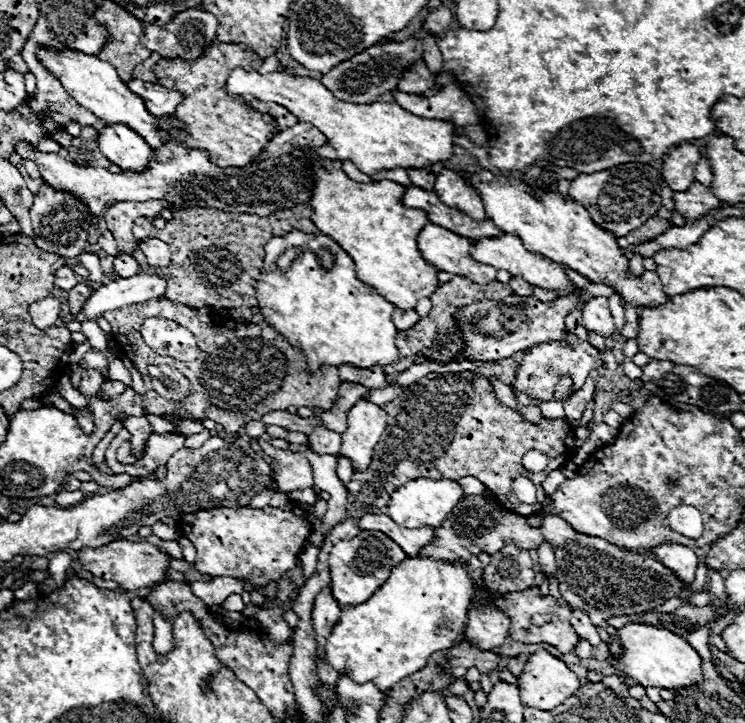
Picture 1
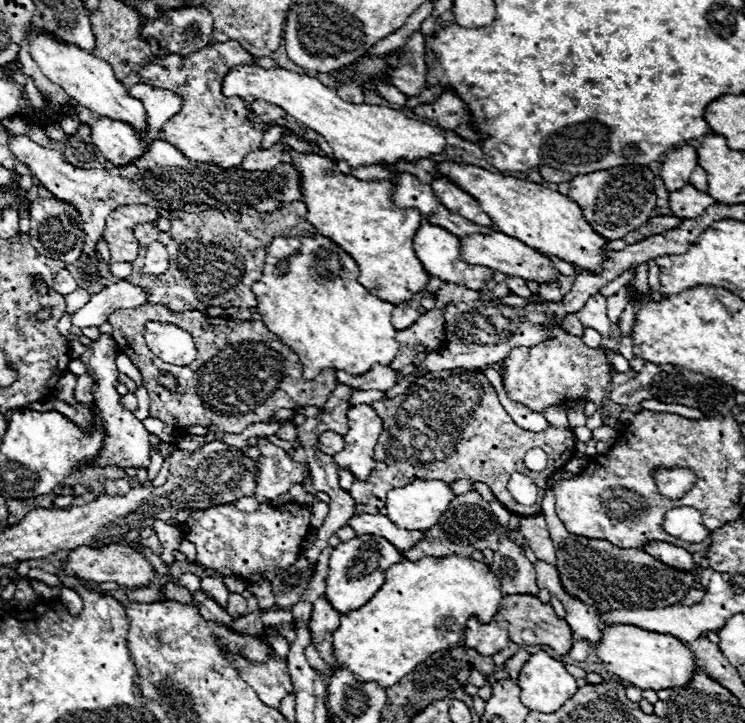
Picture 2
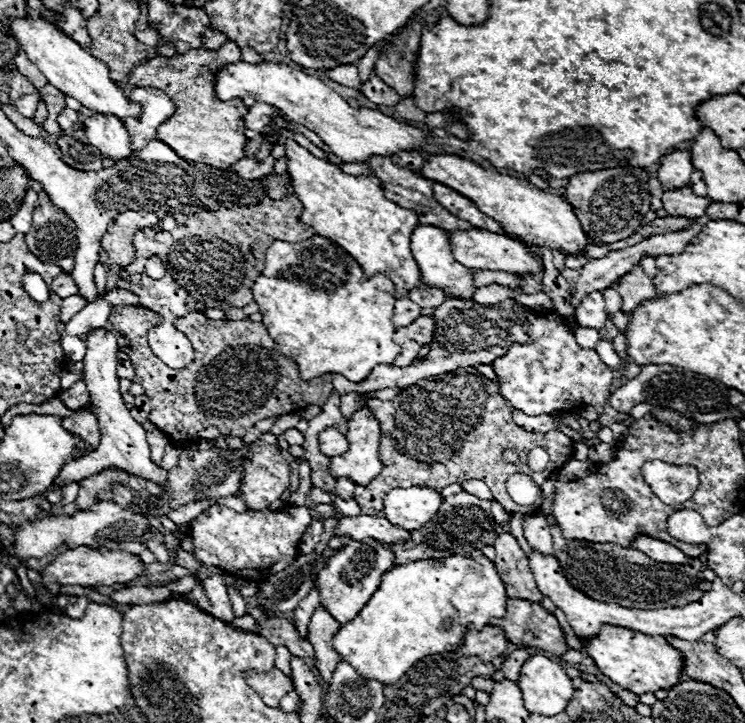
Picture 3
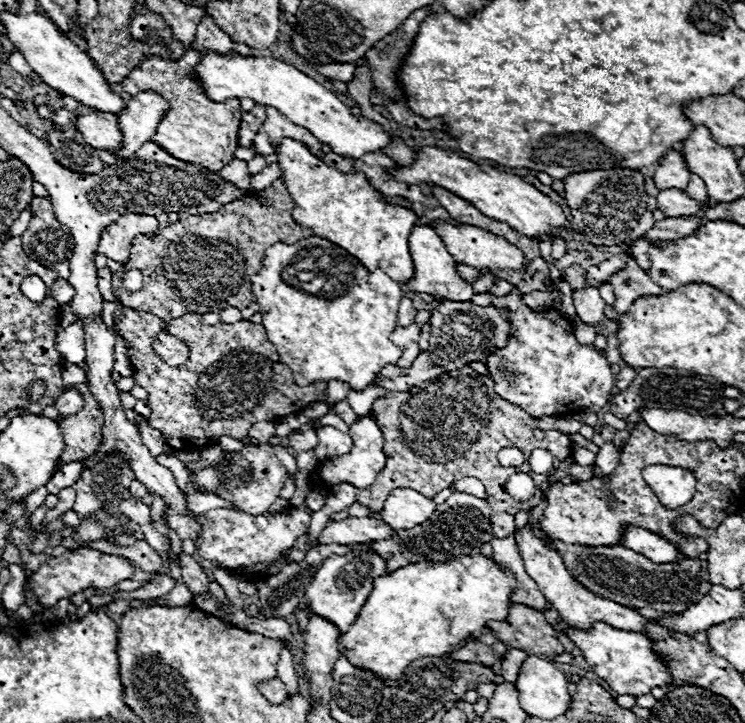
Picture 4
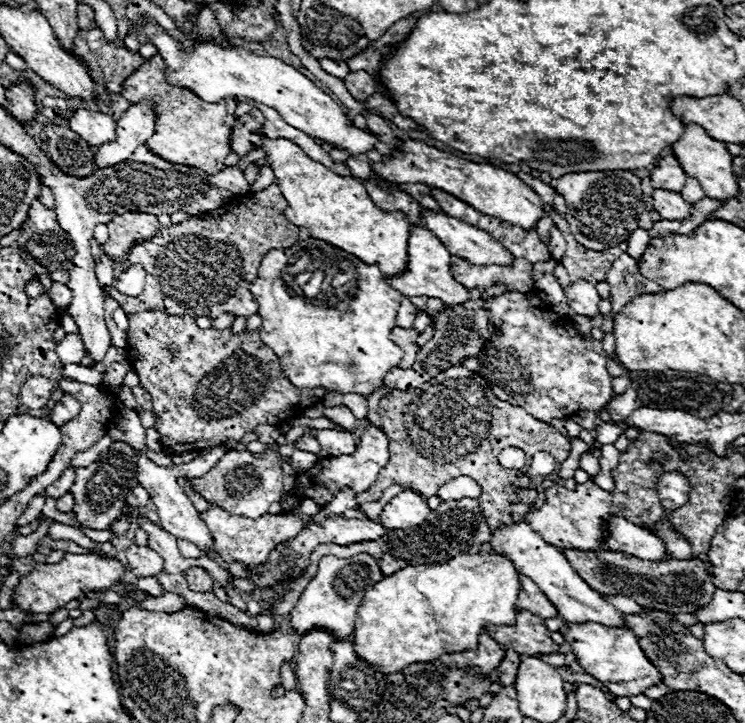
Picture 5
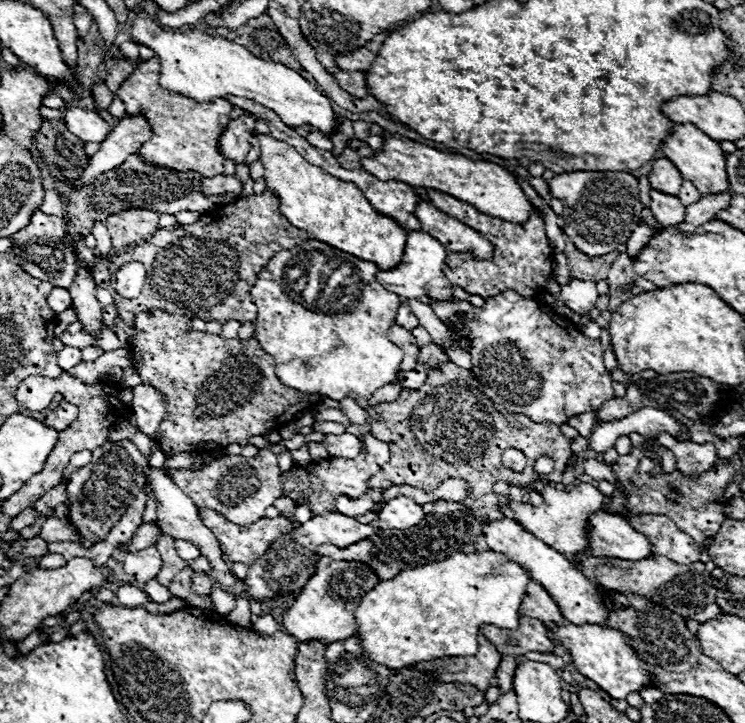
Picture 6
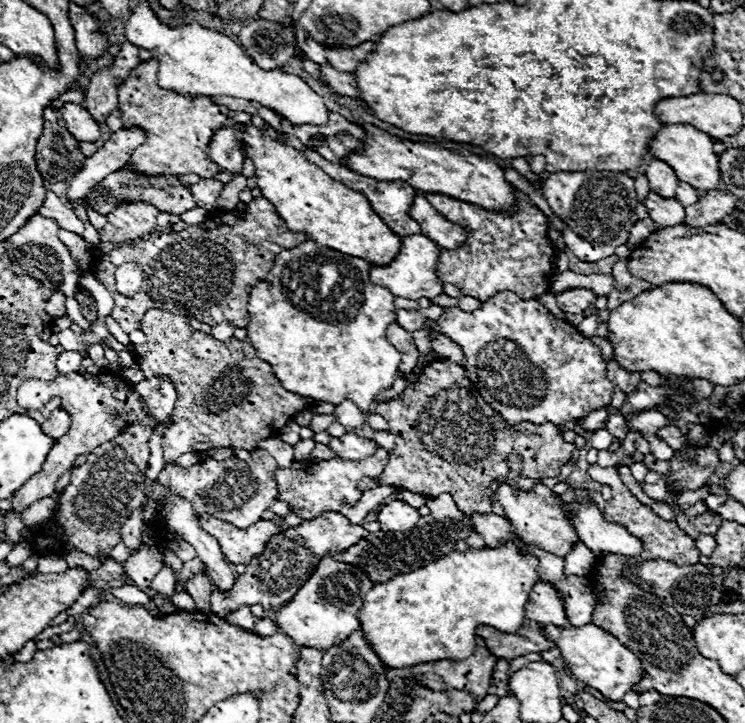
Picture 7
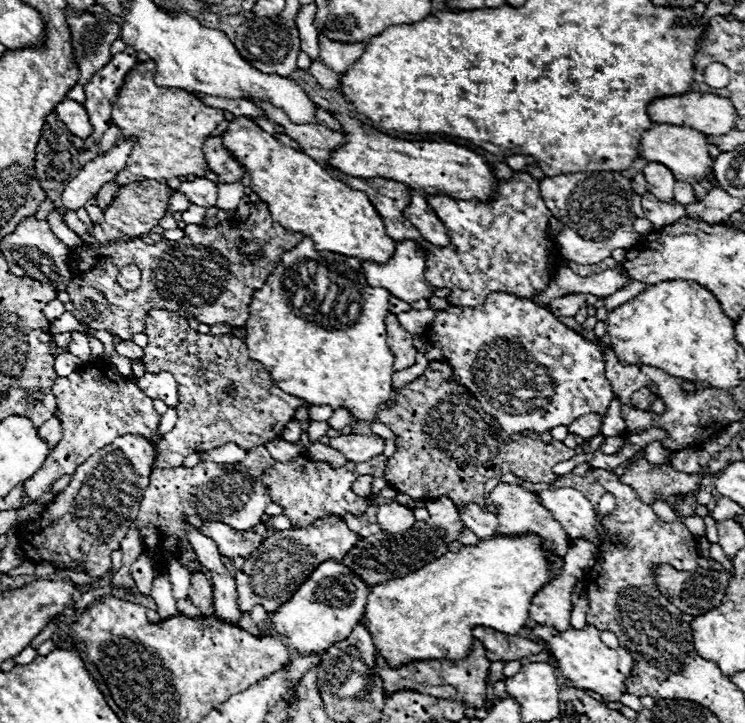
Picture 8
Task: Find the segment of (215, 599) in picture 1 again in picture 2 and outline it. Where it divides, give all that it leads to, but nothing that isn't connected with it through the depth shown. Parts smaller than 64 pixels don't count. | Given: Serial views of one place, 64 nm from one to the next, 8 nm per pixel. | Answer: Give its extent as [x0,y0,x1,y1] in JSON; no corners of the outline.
[176,574,246,594]

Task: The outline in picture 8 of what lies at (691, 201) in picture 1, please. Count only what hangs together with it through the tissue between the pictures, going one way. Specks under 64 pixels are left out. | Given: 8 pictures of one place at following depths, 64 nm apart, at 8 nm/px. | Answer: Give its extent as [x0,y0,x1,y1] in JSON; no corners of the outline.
[642,192,686,228]

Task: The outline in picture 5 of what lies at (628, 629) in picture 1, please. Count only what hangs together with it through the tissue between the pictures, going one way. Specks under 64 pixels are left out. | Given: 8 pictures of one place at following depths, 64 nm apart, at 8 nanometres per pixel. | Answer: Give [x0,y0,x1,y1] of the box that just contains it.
[560,624,662,696]

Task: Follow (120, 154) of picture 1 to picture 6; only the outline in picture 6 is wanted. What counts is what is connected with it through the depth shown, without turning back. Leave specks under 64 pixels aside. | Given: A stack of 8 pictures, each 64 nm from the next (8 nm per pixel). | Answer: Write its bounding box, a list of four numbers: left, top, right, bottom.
[64,108,112,142]

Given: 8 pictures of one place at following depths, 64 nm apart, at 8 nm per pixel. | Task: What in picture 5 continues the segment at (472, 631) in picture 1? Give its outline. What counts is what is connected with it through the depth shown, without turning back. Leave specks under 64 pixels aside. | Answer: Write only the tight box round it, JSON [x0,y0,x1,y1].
[440,632,504,674]

